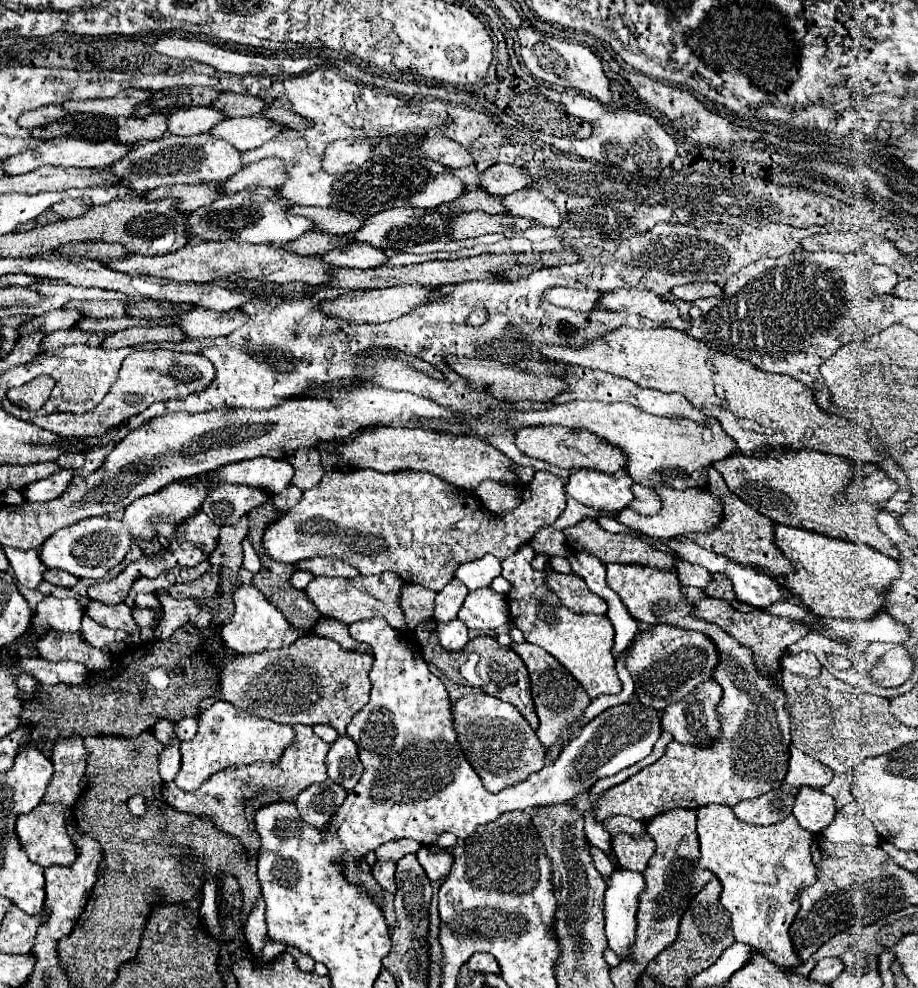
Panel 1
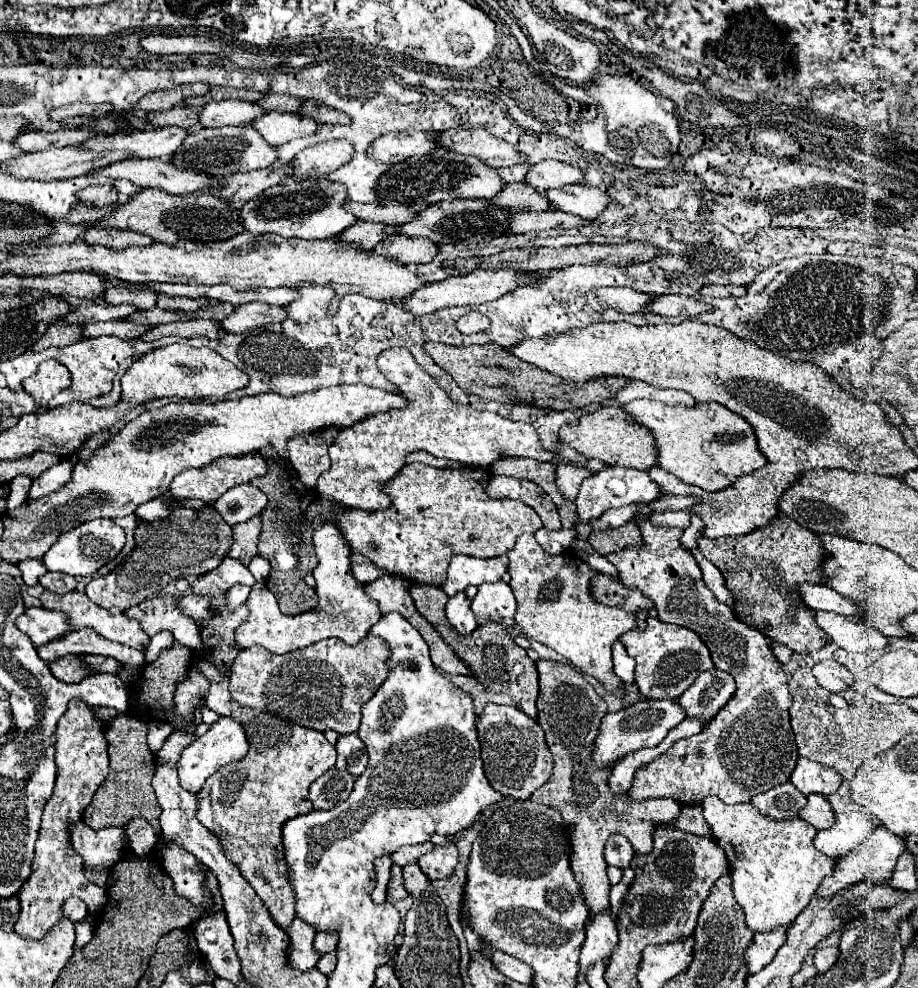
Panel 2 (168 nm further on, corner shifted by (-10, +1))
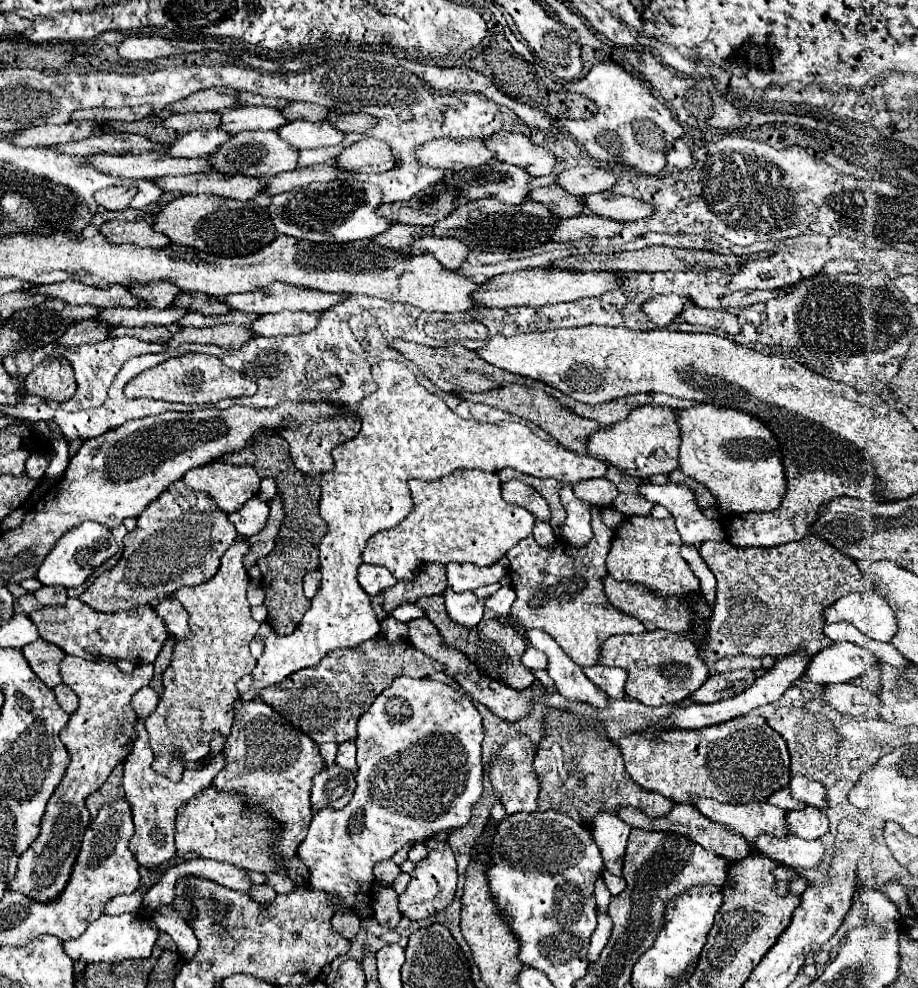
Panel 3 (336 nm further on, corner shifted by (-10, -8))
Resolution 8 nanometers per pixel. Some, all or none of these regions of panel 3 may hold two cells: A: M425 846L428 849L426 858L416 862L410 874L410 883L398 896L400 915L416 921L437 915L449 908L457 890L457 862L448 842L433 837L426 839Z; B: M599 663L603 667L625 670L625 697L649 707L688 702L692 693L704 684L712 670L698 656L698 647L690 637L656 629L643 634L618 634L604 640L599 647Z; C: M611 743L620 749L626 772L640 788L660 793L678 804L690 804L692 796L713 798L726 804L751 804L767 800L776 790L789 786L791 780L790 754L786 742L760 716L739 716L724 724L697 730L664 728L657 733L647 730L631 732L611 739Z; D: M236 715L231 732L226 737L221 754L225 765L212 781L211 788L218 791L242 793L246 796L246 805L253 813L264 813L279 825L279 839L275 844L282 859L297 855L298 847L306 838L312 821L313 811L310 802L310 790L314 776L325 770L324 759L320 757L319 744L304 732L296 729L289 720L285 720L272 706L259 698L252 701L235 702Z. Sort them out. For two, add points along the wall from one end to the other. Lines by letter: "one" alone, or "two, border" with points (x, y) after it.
A: one
B: one
C: one
D: one

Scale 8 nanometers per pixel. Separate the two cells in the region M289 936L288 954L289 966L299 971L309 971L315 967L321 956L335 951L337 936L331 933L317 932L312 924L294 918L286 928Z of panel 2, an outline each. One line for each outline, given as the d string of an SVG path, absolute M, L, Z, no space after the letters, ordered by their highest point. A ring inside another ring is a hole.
M294 918L285 931L289 936L289 948L286 949L289 966L296 967L299 971L312 970L321 959L321 955L313 949L313 941L317 934L315 927Z
M317 932L313 941L313 949L321 956L335 951L337 945L337 936L331 933Z

